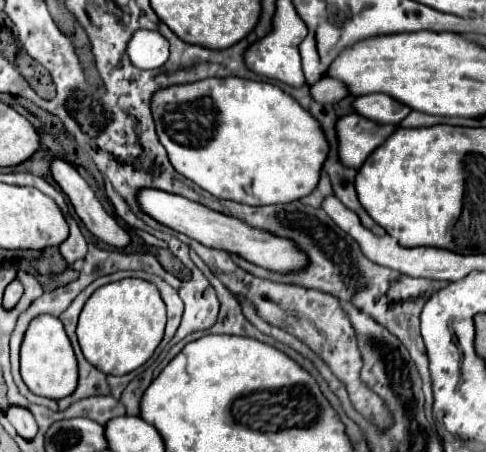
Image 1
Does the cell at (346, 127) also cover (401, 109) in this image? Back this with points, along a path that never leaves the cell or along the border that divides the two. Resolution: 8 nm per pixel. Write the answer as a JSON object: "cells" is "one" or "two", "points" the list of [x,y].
{"cells":"two","points":[[353,113],[358,114],[359,116],[366,118],[367,120],[372,120],[373,122],[376,122],[380,125],[393,125],[396,127]]}

